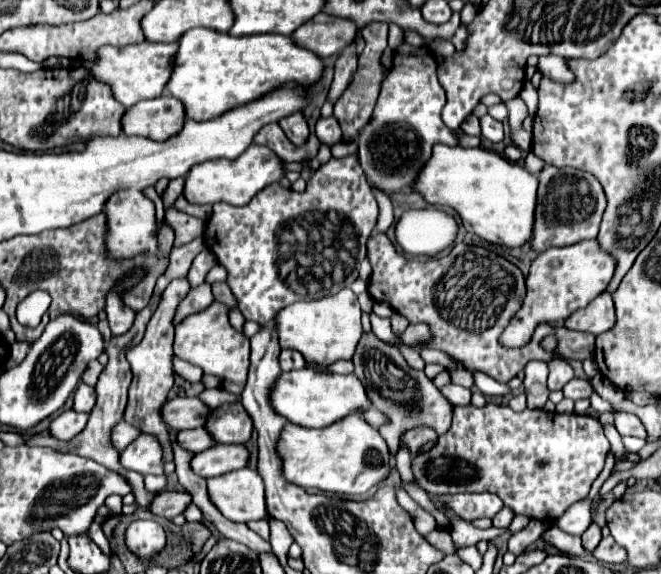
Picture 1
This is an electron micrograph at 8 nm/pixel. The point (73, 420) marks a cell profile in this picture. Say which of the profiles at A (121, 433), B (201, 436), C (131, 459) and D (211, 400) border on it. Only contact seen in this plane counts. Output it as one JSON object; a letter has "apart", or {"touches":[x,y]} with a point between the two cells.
{"A":"apart","B":"apart","C":"apart","D":"apart"}

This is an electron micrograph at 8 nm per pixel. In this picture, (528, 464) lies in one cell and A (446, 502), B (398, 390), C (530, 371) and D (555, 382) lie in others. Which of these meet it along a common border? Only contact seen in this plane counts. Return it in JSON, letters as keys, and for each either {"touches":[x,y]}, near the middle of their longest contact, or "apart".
{"A":{"touches":[471,492]},"B":{"touches":[450,423]},"C":{"touches":[534,409]},"D":"apart"}

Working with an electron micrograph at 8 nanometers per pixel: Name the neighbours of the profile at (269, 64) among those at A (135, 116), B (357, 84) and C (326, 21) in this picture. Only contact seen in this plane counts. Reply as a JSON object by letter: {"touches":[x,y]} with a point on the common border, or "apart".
{"A":{"touches":[179,102]},"B":"apart","C":{"touches":[304,48]}}

